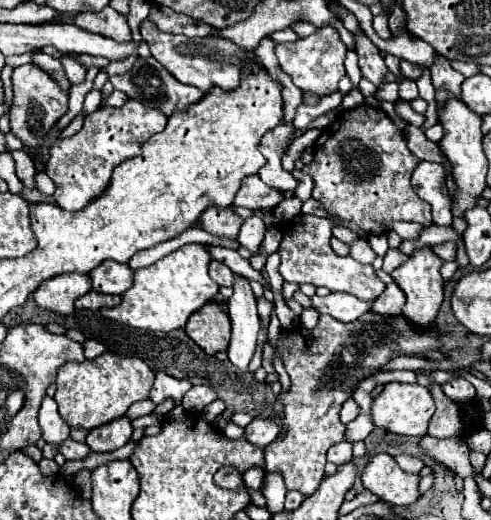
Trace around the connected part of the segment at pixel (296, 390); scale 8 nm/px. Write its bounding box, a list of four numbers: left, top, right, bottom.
[263,311,443,497]

